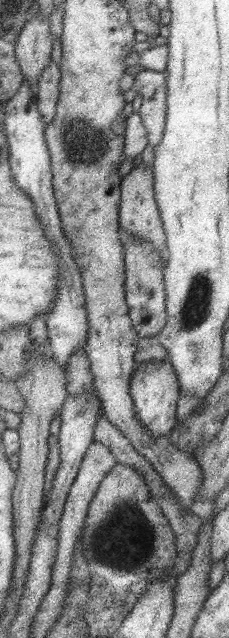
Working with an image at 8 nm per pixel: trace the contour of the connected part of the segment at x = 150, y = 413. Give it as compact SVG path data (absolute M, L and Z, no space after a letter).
M166 359L140 361L134 365L135 369L131 372L129 380L129 391L135 415L153 437L167 435L176 424L175 410L180 395L176 373Z

